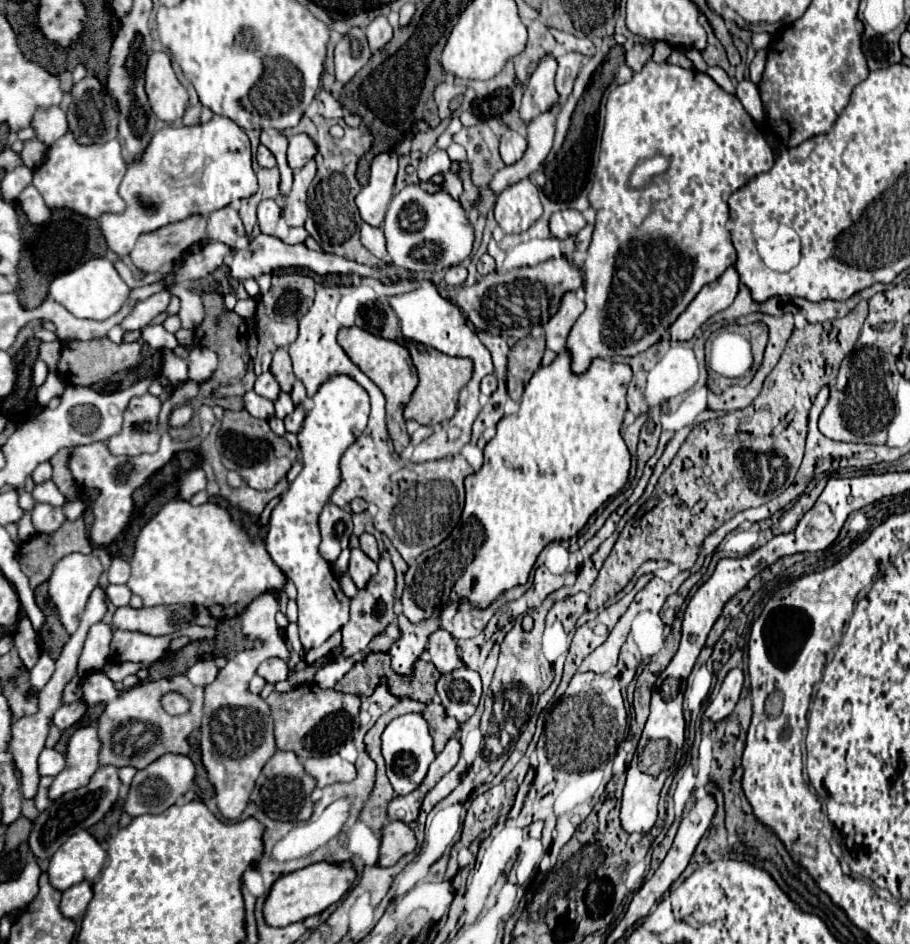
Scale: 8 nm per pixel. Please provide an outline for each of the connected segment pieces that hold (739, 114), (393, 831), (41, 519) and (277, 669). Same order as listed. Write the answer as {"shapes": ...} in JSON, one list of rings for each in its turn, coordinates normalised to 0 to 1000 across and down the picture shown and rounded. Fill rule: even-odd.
{"shapes":[[[[713,64],[693,87],[671,95],[658,169],[647,203],[656,233],[641,282],[645,326],[634,337],[623,358],[623,371],[630,373],[627,390],[632,396],[641,396],[656,377],[667,381],[674,379],[674,375],[698,377],[724,362],[768,307],[808,280],[810,267],[797,242],[801,233],[799,210],[832,184],[845,182],[849,172],[847,155],[812,104],[799,100],[775,76]],[[720,163],[735,167],[735,180],[718,189],[709,201],[689,199],[696,178]]],[[[423,871],[419,879],[419,898],[416,898],[416,917],[425,919],[436,915],[436,911],[449,903],[454,903],[458,896],[454,879],[445,871]]],[[[38,534],[36,538],[36,557],[43,566],[58,566],[71,553],[69,540],[56,534]]],[[[296,697],[296,699],[291,699],[291,701],[282,708],[282,714],[289,716],[293,722],[304,725],[304,722],[309,722],[309,720],[315,718],[318,708],[315,708],[315,703],[313,703],[309,697]]]]}

